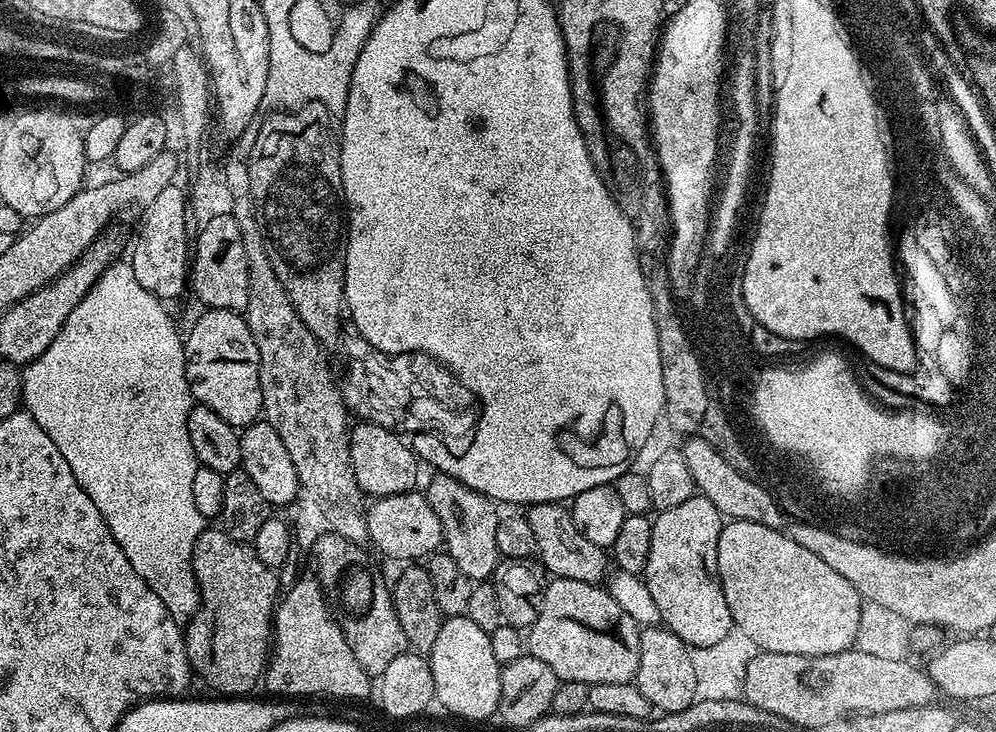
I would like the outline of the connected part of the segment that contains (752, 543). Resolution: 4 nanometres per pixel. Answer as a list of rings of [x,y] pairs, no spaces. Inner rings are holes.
[[[728,520],[720,529],[716,570],[720,573],[720,585],[726,594],[726,606],[730,606],[733,625],[741,628],[756,643],[759,651],[821,656],[846,652],[855,645],[862,603],[858,590],[854,590],[842,574],[830,570],[818,554],[810,554],[806,546],[798,546],[798,542],[770,526]]]

